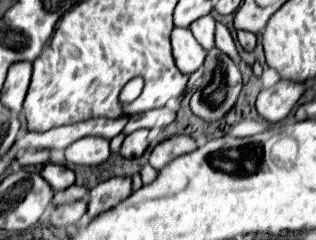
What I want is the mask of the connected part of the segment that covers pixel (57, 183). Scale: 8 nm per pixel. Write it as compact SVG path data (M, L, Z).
M48 163L48 165L44 165L42 175L52 185L54 191L62 191L62 189L68 189L70 185L74 185L74 171L68 169L66 165Z

